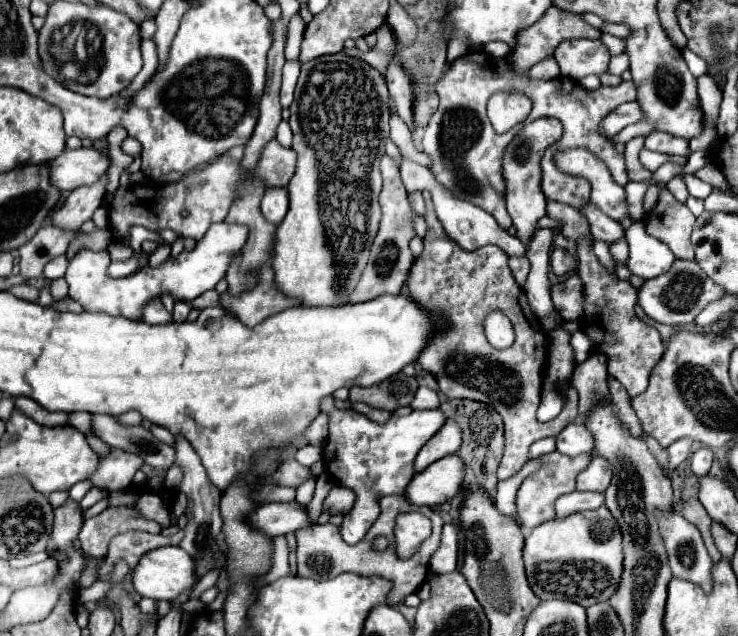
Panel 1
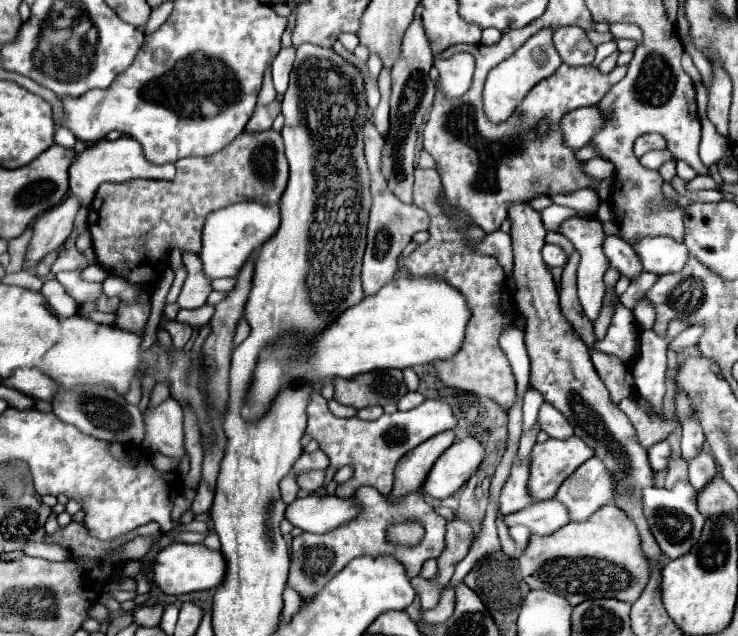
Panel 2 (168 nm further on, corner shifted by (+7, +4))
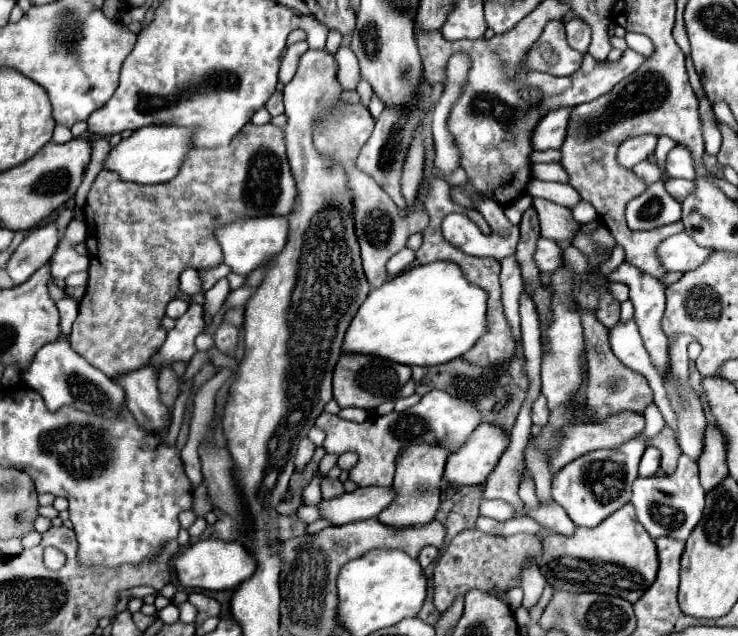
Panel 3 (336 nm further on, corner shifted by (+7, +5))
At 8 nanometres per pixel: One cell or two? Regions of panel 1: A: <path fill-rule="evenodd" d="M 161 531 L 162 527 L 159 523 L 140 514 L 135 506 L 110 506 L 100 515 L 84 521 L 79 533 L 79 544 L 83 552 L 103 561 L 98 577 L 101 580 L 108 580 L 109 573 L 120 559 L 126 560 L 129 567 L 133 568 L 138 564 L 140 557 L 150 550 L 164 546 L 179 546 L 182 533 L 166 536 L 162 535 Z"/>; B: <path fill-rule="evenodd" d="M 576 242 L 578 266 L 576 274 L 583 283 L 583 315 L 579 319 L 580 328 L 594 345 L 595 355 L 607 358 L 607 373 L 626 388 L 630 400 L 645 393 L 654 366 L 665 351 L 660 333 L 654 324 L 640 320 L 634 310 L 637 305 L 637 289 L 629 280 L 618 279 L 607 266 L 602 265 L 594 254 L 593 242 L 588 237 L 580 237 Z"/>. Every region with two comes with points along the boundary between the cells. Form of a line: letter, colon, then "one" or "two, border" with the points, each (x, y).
A: two, border (160, 533), (133, 529), (117, 534), (108, 543), (107, 551), (102, 559)
B: one

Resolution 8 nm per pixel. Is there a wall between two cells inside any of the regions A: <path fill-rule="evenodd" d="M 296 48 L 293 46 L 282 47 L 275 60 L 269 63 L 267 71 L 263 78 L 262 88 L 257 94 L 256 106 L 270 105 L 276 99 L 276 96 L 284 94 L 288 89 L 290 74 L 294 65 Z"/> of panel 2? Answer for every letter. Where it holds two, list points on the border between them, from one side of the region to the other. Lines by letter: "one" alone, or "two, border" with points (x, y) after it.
A: two, border (272, 63), (270, 66), (271, 79), (277, 94)

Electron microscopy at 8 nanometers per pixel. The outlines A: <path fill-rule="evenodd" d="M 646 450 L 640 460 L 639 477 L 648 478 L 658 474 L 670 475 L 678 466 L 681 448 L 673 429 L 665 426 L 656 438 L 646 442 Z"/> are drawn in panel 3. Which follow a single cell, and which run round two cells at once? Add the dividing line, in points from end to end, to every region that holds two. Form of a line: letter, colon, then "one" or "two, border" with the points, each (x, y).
A: two, border (647, 446), (652, 445), (659, 450), (660, 471)

